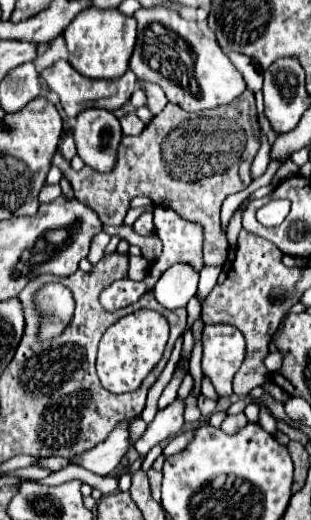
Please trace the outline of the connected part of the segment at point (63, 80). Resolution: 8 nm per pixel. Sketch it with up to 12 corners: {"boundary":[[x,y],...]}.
{"boundary":[[69,61],[45,71],[47,87],[59,95],[67,117],[85,107],[119,109],[137,77],[89,79]]}

